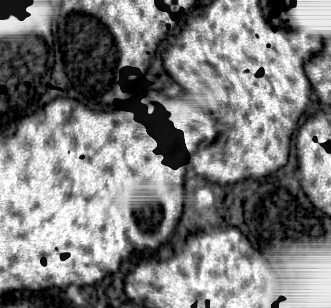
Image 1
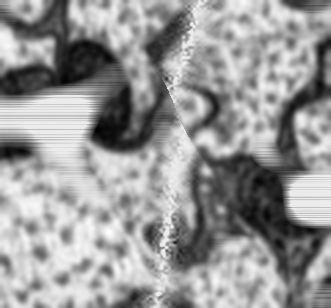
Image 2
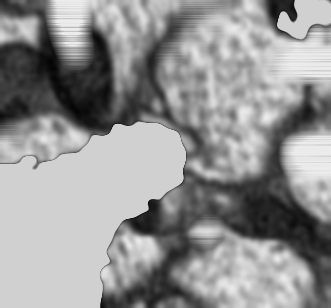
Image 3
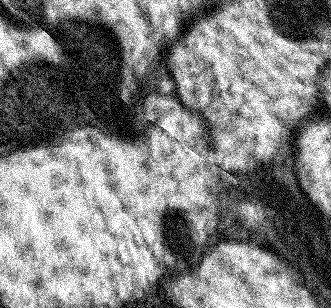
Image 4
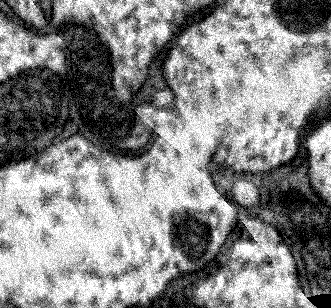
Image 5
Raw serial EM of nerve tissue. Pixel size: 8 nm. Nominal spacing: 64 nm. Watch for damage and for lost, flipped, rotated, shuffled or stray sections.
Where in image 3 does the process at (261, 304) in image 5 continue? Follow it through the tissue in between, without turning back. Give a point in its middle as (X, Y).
(255, 284)

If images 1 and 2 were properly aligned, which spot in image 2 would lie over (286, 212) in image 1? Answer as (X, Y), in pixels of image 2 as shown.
(281, 184)

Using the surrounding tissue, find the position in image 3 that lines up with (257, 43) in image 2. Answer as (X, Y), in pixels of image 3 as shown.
(241, 67)

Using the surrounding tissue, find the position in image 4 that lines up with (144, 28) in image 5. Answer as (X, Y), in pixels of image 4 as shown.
(156, 24)

